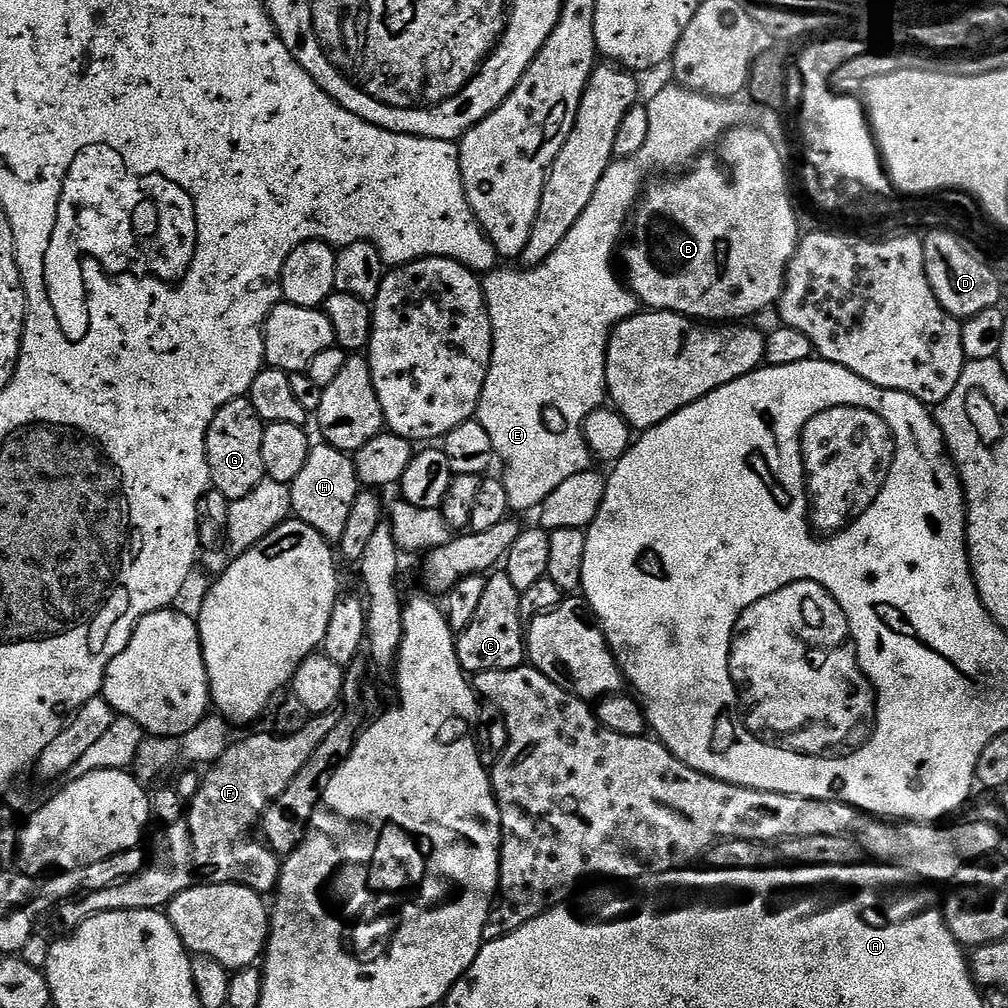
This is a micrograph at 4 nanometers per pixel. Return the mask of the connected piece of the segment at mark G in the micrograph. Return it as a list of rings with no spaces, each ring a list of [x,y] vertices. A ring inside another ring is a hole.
[[[247,398],[226,402],[226,406],[222,406],[214,414],[214,422],[210,422],[206,454],[211,487],[221,492],[230,502],[246,498],[246,494],[250,494],[250,490],[254,490],[266,478],[262,462],[262,434],[265,427],[264,419]]]

